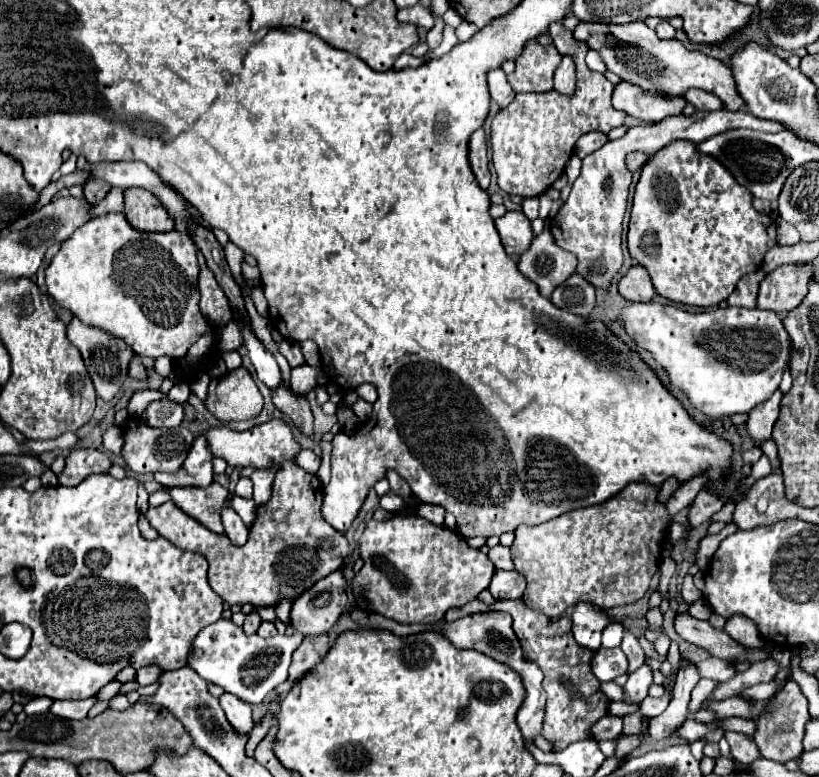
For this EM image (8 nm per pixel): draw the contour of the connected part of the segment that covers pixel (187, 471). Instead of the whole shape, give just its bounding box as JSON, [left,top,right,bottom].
[154,435,214,487]

